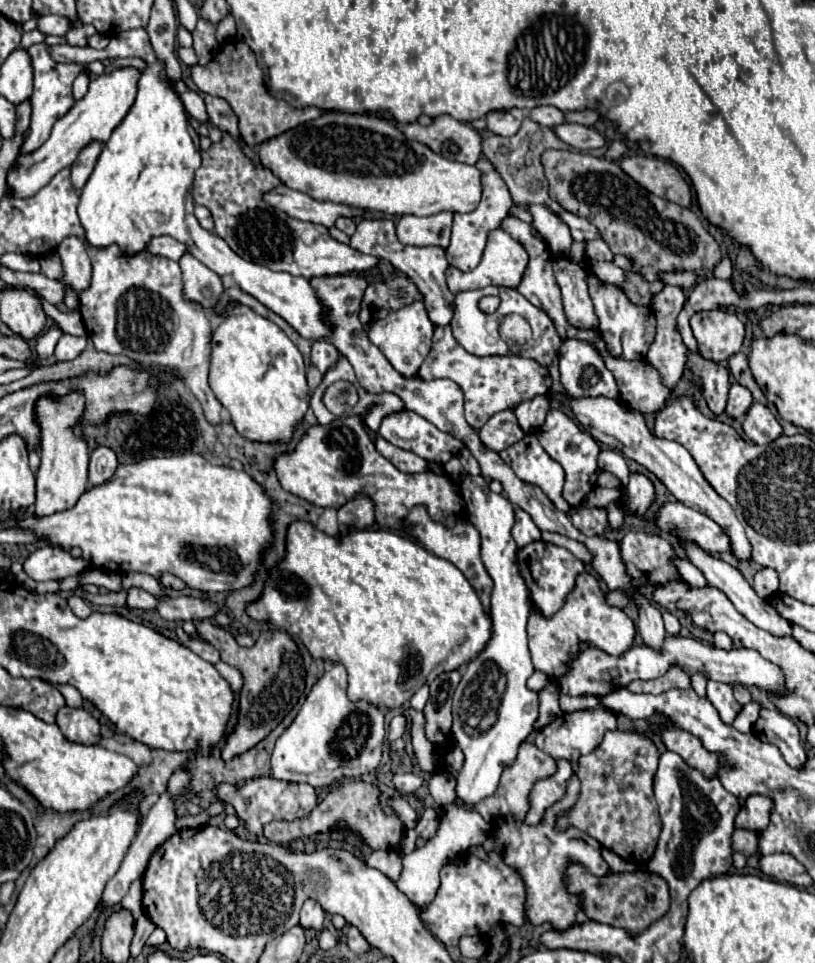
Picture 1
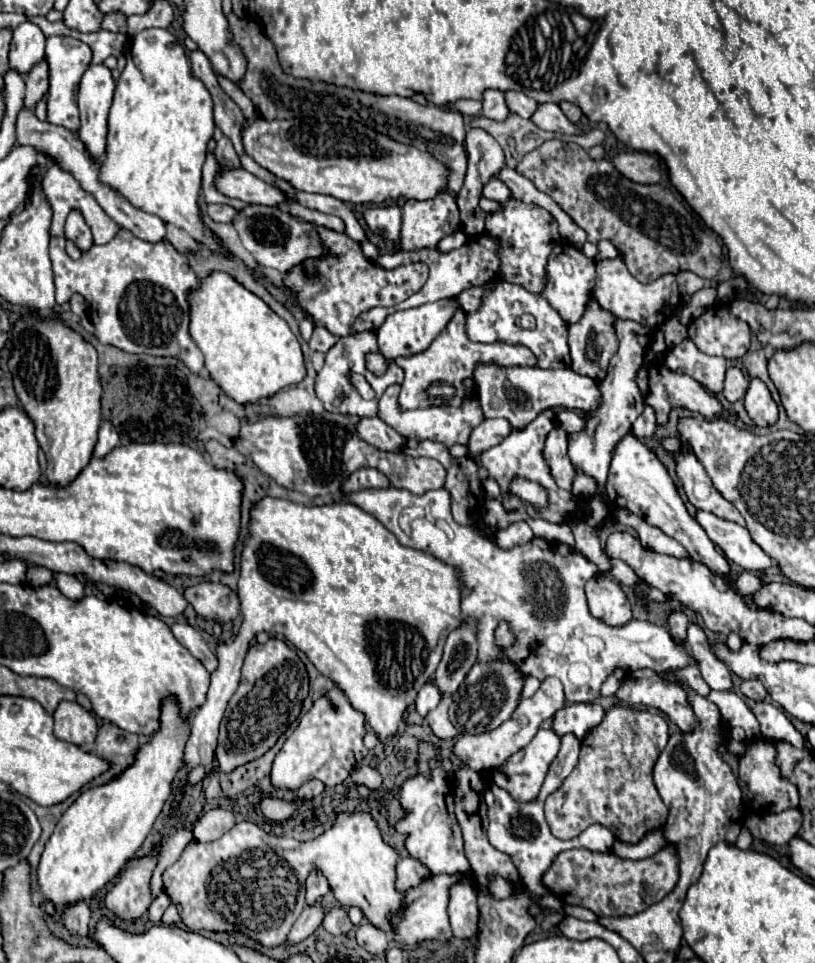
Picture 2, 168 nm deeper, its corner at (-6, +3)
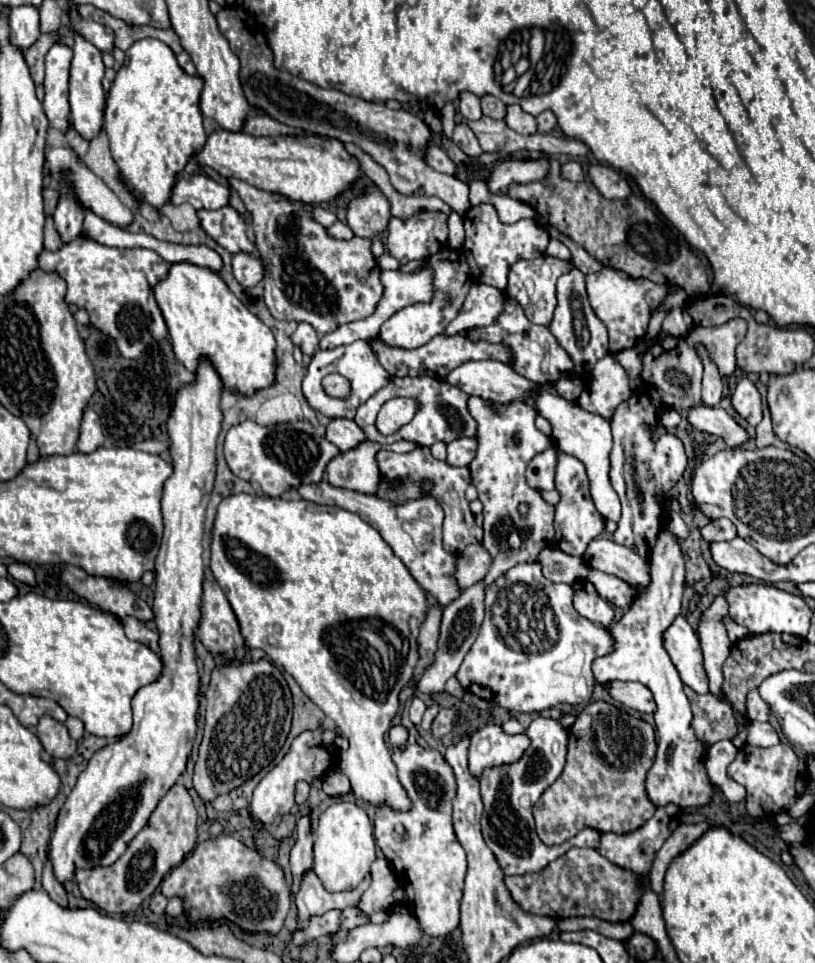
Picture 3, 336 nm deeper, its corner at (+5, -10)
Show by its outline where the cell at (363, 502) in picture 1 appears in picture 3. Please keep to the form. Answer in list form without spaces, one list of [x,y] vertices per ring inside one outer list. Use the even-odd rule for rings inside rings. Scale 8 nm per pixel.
[[[361,441],[355,449],[339,453],[327,465],[327,481],[335,487],[353,489],[359,493],[375,493],[379,485],[379,467],[375,461],[377,451],[389,449],[397,453],[409,453],[417,445],[413,441],[395,441],[391,445],[379,445],[373,441]]]

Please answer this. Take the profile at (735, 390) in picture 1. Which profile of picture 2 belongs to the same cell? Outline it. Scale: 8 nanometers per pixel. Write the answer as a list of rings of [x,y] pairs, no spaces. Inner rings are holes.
[[[730,366],[728,372],[726,372],[726,382],[724,382],[724,392],[722,394],[726,396],[728,402],[736,402],[736,400],[744,398],[746,384],[748,384],[748,378],[742,374],[742,370]]]

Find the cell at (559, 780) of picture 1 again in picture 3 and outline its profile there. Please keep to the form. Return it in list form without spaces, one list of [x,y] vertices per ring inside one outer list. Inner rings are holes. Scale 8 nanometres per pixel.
[[[485,725],[471,737],[469,769],[475,777],[479,777],[481,771],[489,765],[515,763],[527,747],[529,739],[525,733],[509,735],[503,733],[501,725]]]

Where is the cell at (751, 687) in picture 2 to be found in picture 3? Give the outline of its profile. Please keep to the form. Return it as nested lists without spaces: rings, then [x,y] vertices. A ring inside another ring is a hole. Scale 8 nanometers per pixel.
[[[757,689],[749,691],[749,695],[747,695],[747,717],[751,721],[767,721],[769,719],[769,705],[761,699]]]

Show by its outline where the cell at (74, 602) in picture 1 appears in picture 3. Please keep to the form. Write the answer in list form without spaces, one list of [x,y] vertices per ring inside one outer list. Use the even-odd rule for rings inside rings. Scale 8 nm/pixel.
[[[9,563],[7,565],[7,571],[9,571],[9,575],[13,577],[13,579],[17,579],[17,581],[21,581],[21,583],[27,583],[27,585],[35,585],[35,571],[33,571],[33,567],[31,565],[27,565],[27,563]]]

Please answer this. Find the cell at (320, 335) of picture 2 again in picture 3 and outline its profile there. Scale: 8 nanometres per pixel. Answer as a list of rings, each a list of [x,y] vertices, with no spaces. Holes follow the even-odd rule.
[[[299,323],[291,335],[293,345],[297,345],[305,355],[313,355],[319,349],[319,335],[309,323]]]

